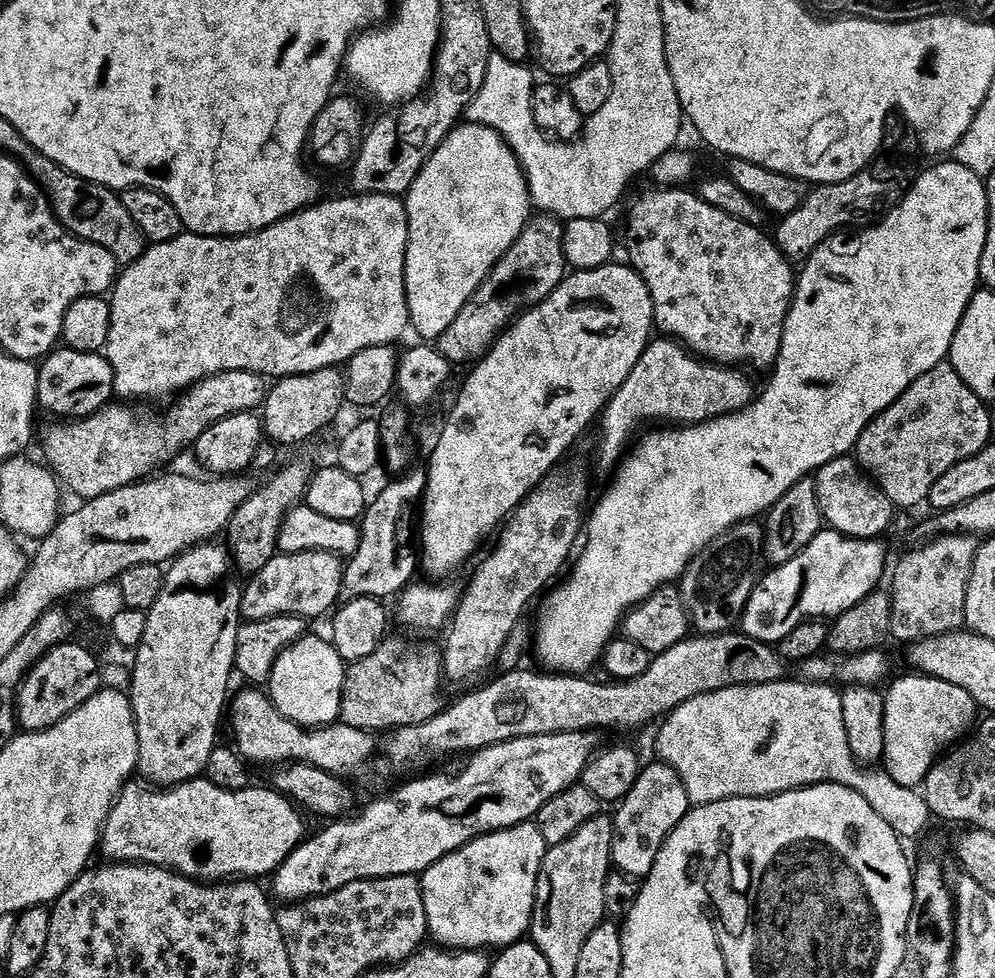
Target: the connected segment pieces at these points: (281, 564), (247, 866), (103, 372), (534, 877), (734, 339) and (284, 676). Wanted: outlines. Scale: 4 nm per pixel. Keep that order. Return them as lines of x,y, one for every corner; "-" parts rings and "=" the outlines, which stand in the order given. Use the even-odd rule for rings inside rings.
299,552
289,556
278,554
262,571
249,579
252,581
248,585
243,585
241,617
245,621
265,620
275,616
327,617
337,607
340,593
346,588
346,582
336,582
336,574
330,574
334,570
324,570
334,564
320,564
320,560
333,560
334,557
334,552
=
207,778
161,788
139,783
132,782
124,788
104,824
102,852
108,855
109,861
169,868
189,880
232,882
237,878
271,877
284,859
306,839
301,809
288,796
271,787
249,786
231,792
212,784
=
56,350
39,365
37,398
41,409
53,412
64,422
85,420
98,410
107,408
113,399
114,370
103,355
94,352
=
529,822
480,836
430,865
422,873
422,887
431,939
449,950
503,950
519,944
529,935
532,919
538,912
538,889
542,884
544,856
549,847
539,827
=
658,190
662,192
648,192
645,196
640,196
636,200
636,205
632,208
632,213
628,216
628,256
631,267
646,282
652,298
652,314
654,324
661,333
675,338
685,348
691,350
695,355
717,364
725,366
748,366
744,364
757,364
758,367
767,369
769,365
777,359
778,348
782,335
779,327
768,329
764,328
764,296
788,296
794,292
794,280
788,275
791,274
793,265
784,253
777,247
775,239
763,236
761,230
755,224
748,224
744,220
734,218
726,214
721,208
716,208
712,204
707,204
701,200
695,191
682,192
686,190
=
305,634
274,662
274,670
272,677
268,679
266,692
274,707
290,722
300,725
301,728
324,728
327,724
334,724
340,720
340,703
344,693
345,677
346,661
337,654
336,647
327,639
319,640
312,634

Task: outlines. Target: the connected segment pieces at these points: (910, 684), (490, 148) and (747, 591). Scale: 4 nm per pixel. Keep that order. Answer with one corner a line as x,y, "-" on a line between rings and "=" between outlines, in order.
911,675
904,676
901,680
894,681
895,679
893,679
884,692
886,746
884,747
882,768
890,778
894,778
894,782
898,782
898,786
919,789
924,783
926,774
930,774
930,770
945,749
953,742
959,741
973,727
974,721
977,719
978,705
969,692
950,682
942,682
933,676
=
464,122
453,128
452,133
433,150
432,157
420,168
420,173
414,178
410,190
403,197
403,202
408,215
408,249
406,250
406,270
404,271
406,294
408,295
408,319
414,332
416,328
418,335
425,336
423,338
425,341
436,342
439,341
442,333
455,322
460,311
472,301
472,295
480,291
485,280
491,276
492,269
512,251
512,243
523,234
534,208
532,195
528,192
528,177
524,174
524,168
520,165
515,150
504,141
504,137
499,132
487,128
485,124
479,122
473,122
473,124
=
751,519
742,524
735,524
724,535
707,544
688,565
687,572
679,581
679,595
684,607
688,609
691,627
697,633
718,636
733,631
741,623
752,591
760,583
766,568
766,528
763,523
756,523
760,522

